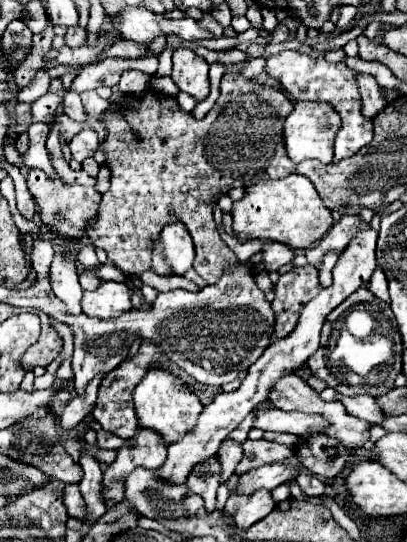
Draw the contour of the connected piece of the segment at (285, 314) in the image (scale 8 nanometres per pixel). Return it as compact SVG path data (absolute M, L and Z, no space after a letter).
M313 265L293 267L279 277L275 287L275 299L271 303L271 309L275 313L275 331L271 343L287 337L295 329L303 307L319 291L321 291L319 273Z

